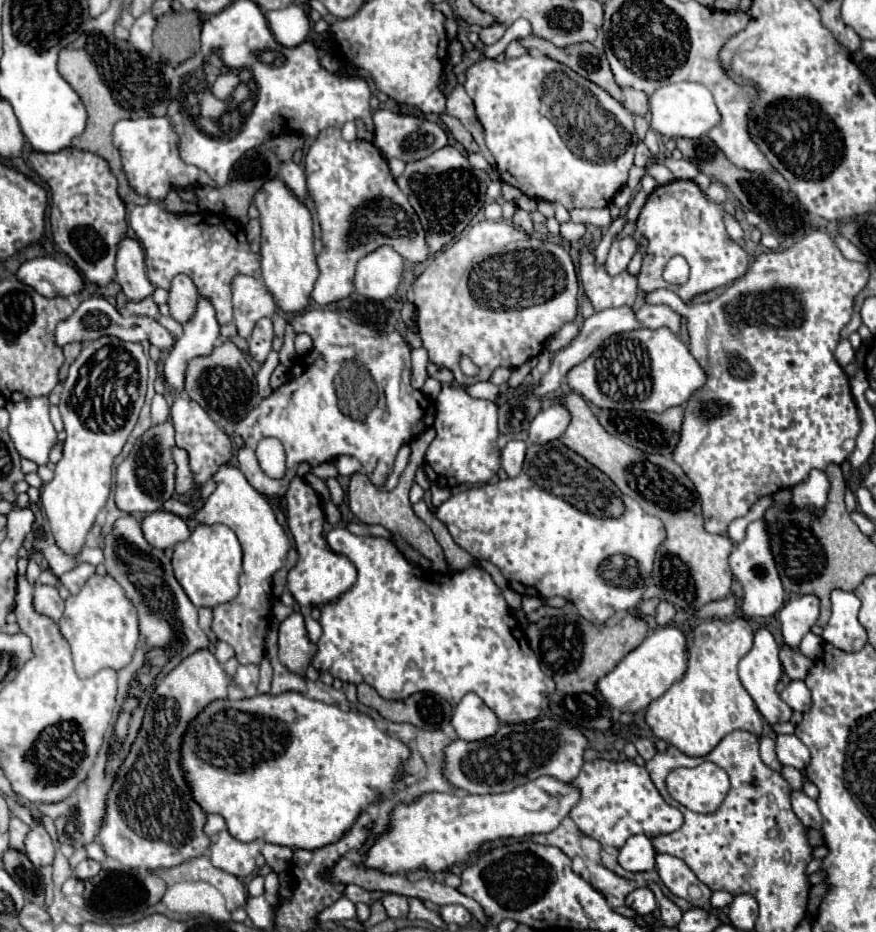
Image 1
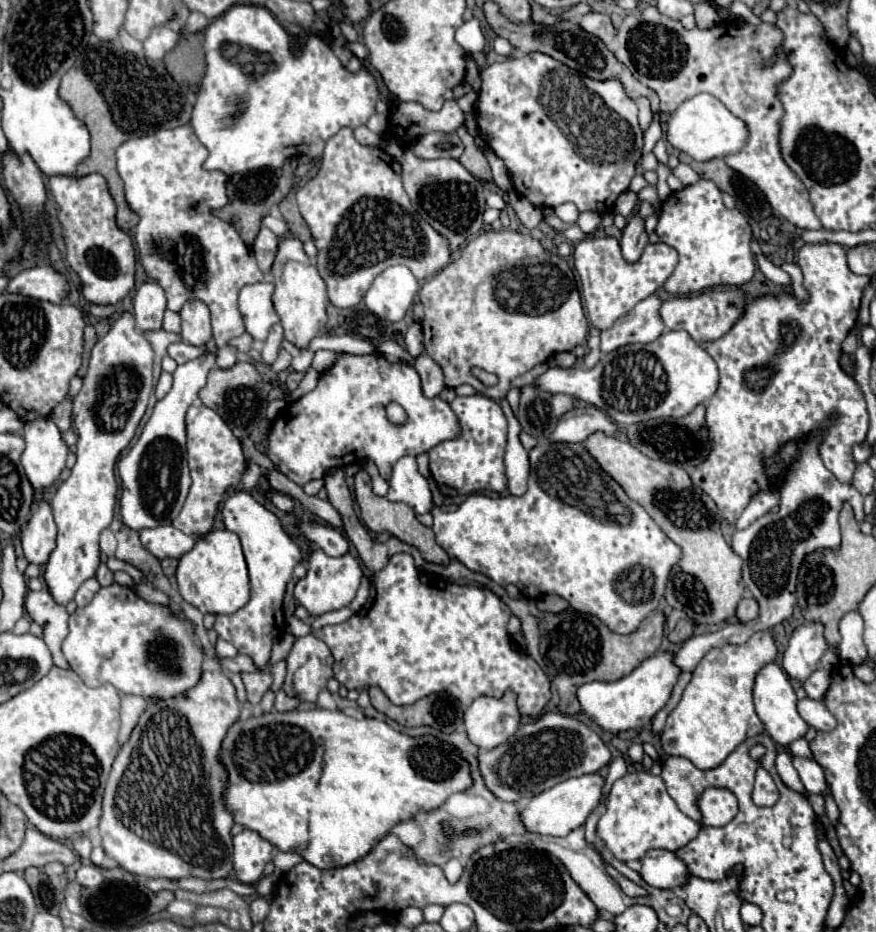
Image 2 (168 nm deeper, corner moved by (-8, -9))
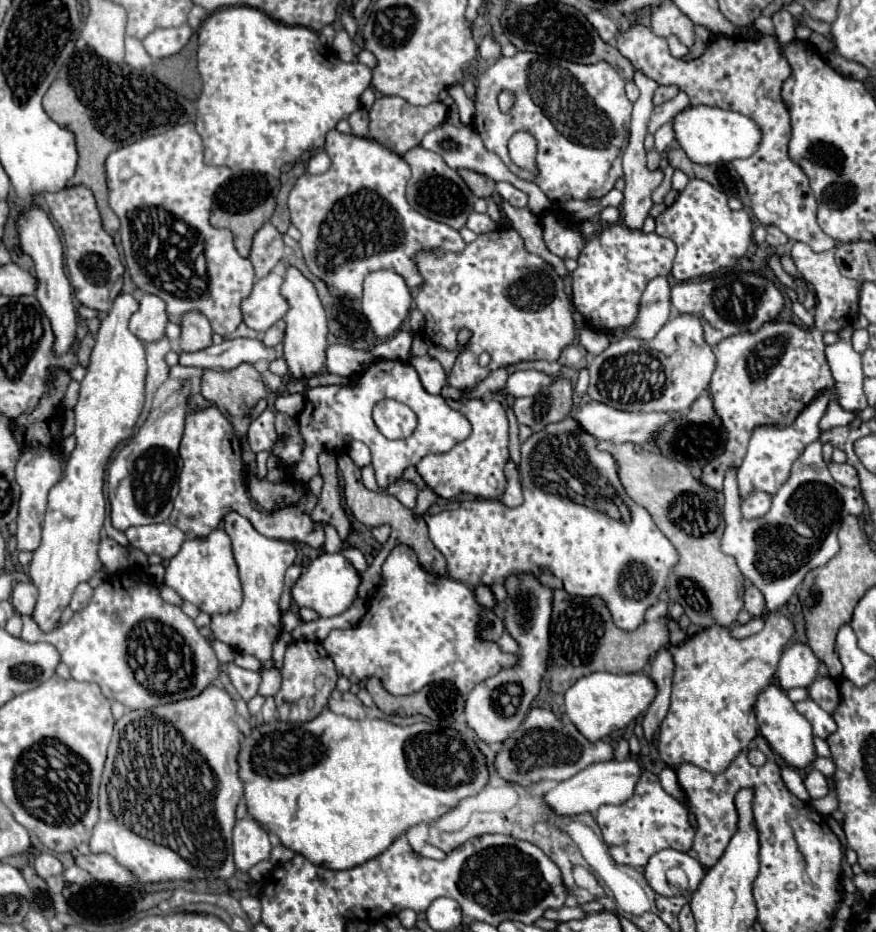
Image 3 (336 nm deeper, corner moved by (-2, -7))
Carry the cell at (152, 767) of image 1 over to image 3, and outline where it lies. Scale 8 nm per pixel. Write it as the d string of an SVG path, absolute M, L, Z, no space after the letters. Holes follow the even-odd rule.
M217 685L207 687L199 697L175 701L167 705L159 705L153 709L143 711L129 711L125 713L117 723L111 739L111 747L117 745L119 757L111 761L111 747L107 753L105 769L101 771L101 789L99 789L99 821L93 829L93 835L89 839L91 853L109 853L113 855L123 867L127 867L131 873L135 873L143 883L171 883L171 881L187 881L187 879L219 879L219 877L231 877L235 873L235 863L231 857L231 829L235 825L235 809L239 801L243 799L243 781L239 781L239 745L241 745L241 731L235 723L237 711L233 705L233 699Z

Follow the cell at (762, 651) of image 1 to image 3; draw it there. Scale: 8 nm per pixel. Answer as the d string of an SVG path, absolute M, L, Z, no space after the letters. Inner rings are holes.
M769 685L757 699L755 705L757 711L757 721L759 721L759 731L761 735L767 739L767 743L771 745L771 749L793 769L811 769L813 759L817 757L815 753L815 745L813 745L813 731L809 721L797 713L795 705L789 701L787 693L777 687L777 685Z

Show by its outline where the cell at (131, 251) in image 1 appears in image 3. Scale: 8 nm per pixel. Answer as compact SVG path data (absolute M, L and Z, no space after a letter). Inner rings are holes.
M143 295L139 299L139 311L131 317L129 329L131 333L143 341L159 341L159 337L165 337L167 327L167 313L165 313L165 301L157 295Z

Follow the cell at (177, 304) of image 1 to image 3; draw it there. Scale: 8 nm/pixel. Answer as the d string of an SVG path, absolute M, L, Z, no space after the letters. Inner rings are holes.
M191 311L183 317L183 323L181 323L181 351L187 351L187 353L193 353L193 351L201 351L201 349L207 349L213 345L211 341L213 337L213 331L211 331L211 325L207 321L207 317L203 317L201 313L197 311Z

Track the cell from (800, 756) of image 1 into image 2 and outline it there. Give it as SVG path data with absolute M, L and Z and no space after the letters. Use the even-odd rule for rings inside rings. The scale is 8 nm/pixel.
M793 757L793 765L795 765L795 769L797 769L797 773L799 773L799 777L801 777L801 781L809 793L821 795L827 789L823 769L815 759Z

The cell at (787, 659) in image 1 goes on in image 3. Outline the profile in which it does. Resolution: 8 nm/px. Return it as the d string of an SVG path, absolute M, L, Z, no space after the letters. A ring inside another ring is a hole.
M817 679L809 689L809 697L819 705L823 707L827 713L835 713L837 705L839 705L839 689L835 689L835 683L833 679Z

